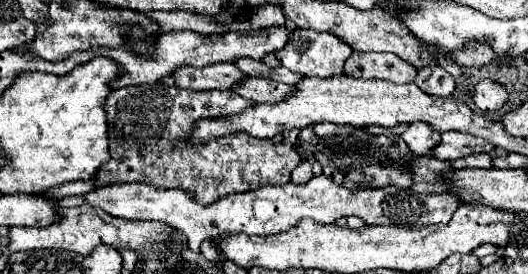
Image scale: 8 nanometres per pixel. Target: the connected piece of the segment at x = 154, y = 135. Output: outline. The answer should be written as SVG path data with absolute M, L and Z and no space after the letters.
M163 83L153 85L129 85L111 91L107 97L107 123L109 123L109 161L103 163L97 171L95 187L111 185L111 183L147 183L159 189L183 189L195 195L199 205L211 205L219 197L227 197L233 193L245 193L259 189L263 185L285 185L291 179L291 171L303 161L295 147L287 141L273 143L271 139L255 139L251 135L231 135L223 139L211 139L199 147L175 147L173 139L179 135L187 135L187 127L201 117L219 117L243 111L243 107L251 107L251 101L239 99L233 91L187 91L175 85L167 87Z

